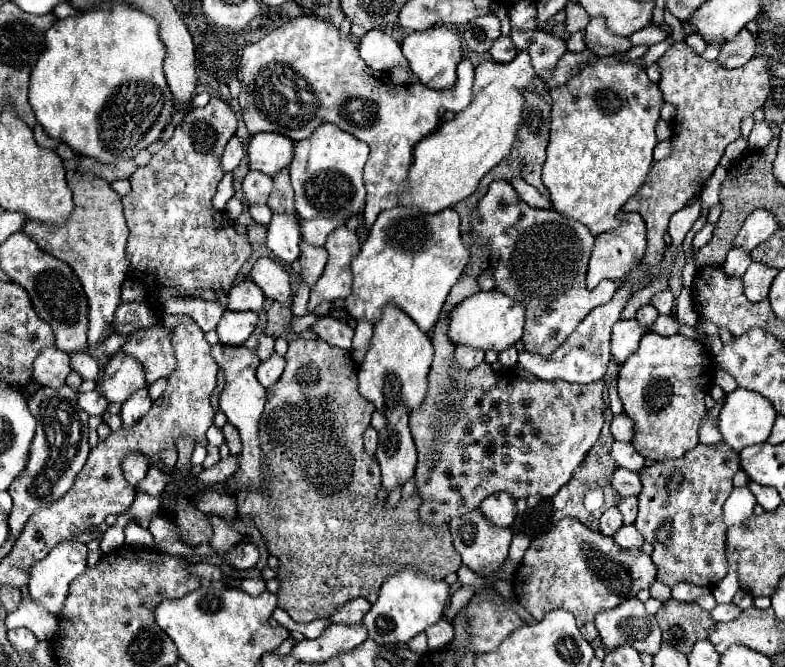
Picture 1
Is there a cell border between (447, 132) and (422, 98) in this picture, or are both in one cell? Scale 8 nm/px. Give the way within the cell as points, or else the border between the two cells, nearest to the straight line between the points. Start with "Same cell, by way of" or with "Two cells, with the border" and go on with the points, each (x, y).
Two cells, with the border (400, 196), (407, 187), (406, 183), (410, 167), (413, 163), (414, 147), (424, 137), (434, 133), (443, 120)

